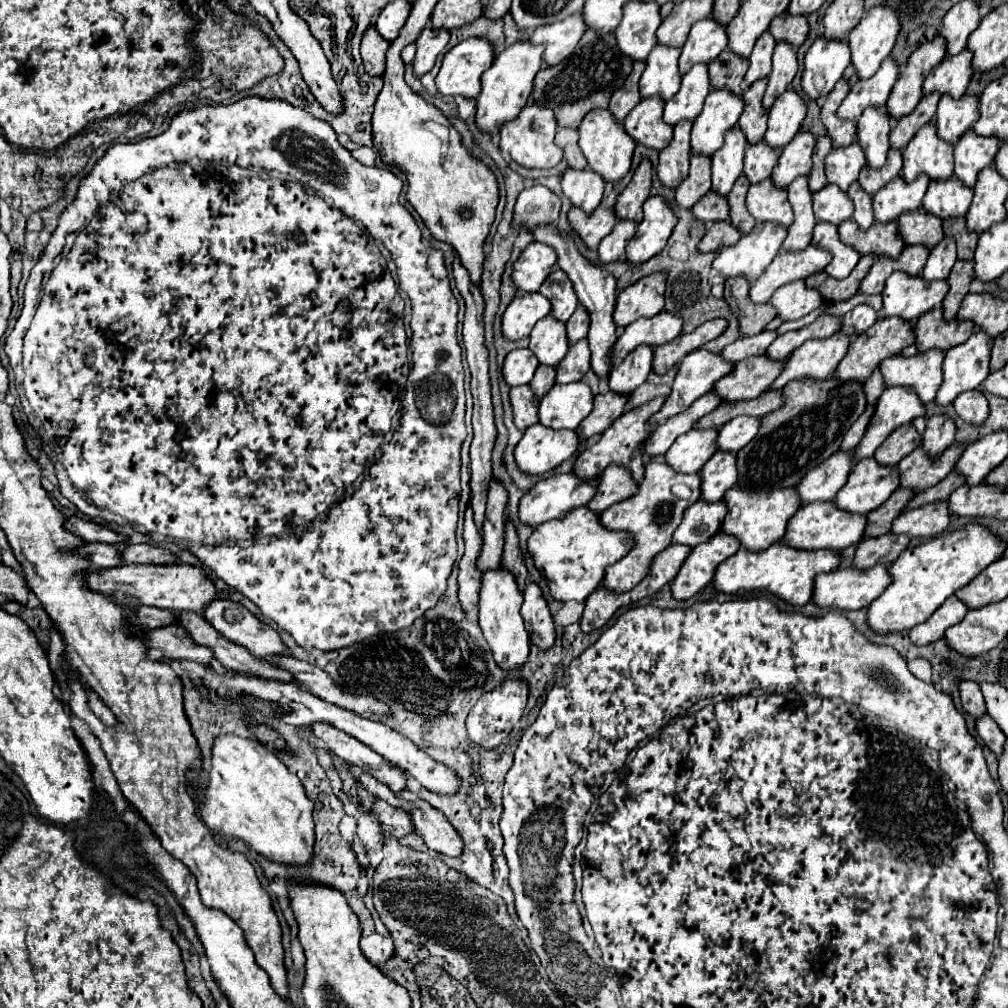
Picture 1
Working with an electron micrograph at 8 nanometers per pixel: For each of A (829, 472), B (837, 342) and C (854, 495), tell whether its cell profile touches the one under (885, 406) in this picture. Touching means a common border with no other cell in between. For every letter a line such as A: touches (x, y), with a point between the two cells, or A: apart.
A: touches (853, 455)
B: apart
C: touches (864, 458)

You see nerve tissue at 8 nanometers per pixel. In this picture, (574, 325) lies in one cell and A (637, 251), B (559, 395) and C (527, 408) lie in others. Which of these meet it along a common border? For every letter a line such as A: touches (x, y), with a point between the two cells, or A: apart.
A: apart
B: apart
C: apart

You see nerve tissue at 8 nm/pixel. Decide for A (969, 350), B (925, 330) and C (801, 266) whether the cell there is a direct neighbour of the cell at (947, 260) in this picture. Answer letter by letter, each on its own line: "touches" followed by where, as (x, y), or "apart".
A: apart
B: apart
C: apart

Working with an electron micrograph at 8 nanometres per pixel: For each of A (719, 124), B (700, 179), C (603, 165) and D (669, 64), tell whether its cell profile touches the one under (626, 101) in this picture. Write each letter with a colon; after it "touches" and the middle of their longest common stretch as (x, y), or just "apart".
A: apart
B: apart
C: touches (613, 115)
D: touches (639, 80)

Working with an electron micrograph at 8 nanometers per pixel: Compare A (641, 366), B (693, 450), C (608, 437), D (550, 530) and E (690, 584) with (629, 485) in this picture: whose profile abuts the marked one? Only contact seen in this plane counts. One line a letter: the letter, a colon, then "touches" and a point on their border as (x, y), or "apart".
A: apart
B: apart
C: touches (625, 466)
D: touches (592, 510)
E: apart

